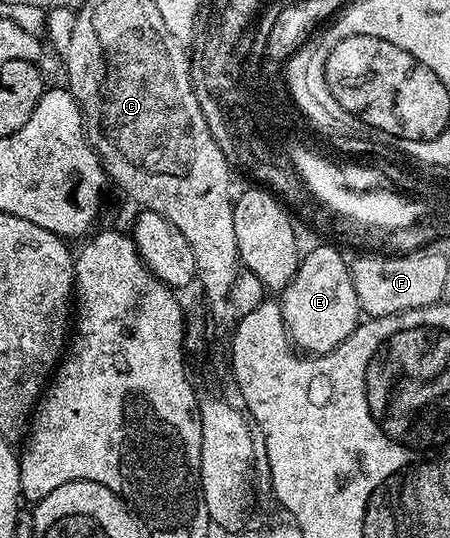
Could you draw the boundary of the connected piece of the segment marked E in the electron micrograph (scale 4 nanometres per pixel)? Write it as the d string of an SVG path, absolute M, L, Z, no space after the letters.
M314 247L307 255L305 252L301 256L298 271L292 277L290 284L280 292L280 302L286 336L299 352L312 355L323 355L339 347L353 331L358 330L360 316L363 314L362 306L356 297L356 289L352 285L350 263L334 247Z

